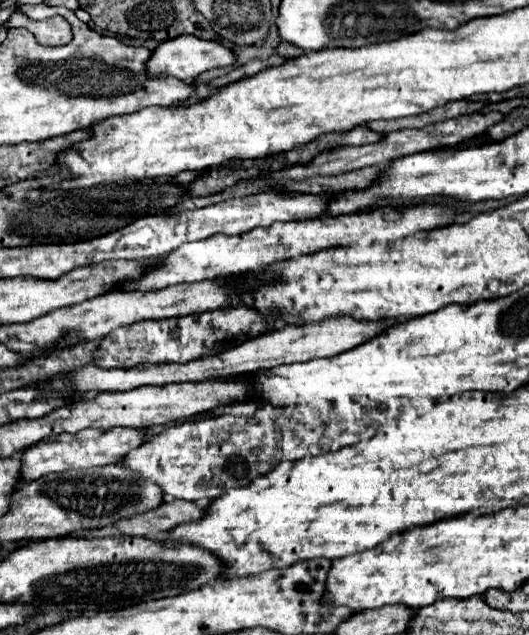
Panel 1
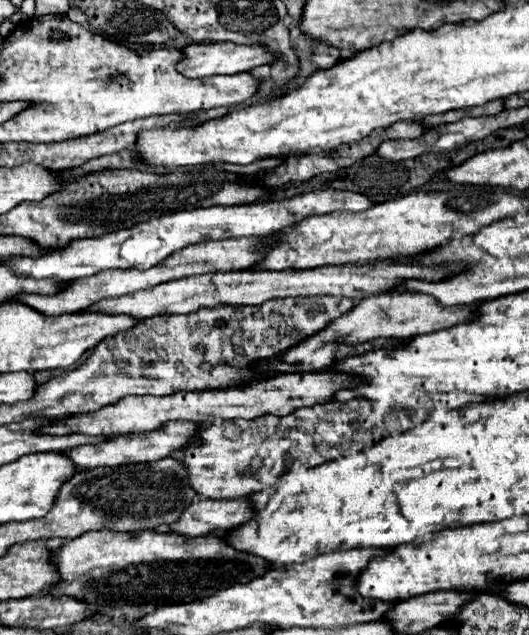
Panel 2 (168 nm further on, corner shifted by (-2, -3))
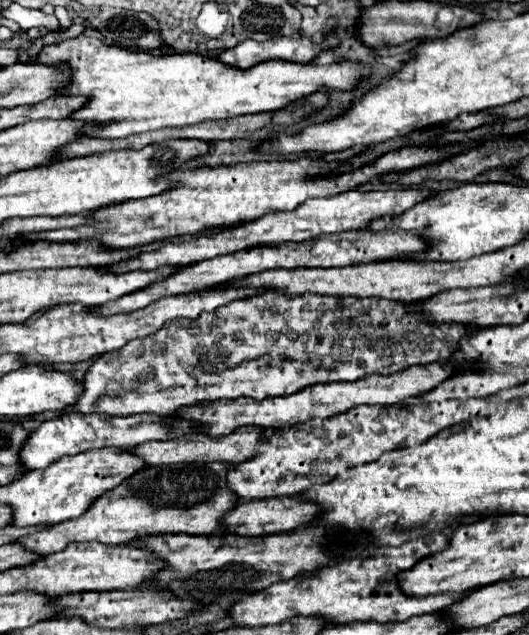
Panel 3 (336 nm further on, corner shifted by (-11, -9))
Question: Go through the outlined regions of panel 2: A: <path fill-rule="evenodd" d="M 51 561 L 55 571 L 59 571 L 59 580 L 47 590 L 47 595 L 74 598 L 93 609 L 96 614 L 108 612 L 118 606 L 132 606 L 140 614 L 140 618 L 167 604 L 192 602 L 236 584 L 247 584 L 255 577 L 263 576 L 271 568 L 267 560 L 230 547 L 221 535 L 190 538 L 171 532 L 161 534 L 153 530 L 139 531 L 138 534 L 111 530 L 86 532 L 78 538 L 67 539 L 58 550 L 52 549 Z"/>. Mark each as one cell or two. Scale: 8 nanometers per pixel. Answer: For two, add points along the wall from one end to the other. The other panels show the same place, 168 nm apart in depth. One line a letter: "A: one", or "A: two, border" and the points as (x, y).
A: one

